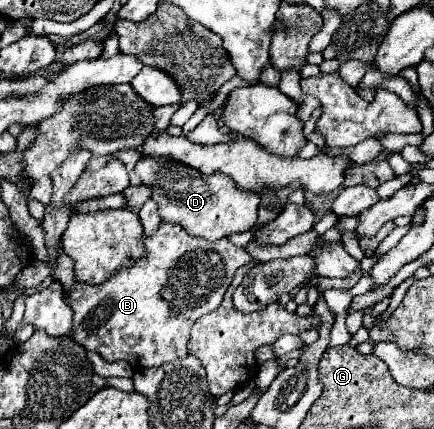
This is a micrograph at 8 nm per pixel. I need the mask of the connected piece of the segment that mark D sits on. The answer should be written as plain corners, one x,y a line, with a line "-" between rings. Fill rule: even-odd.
142,158
134,170
144,184
152,186
152,200
158,204
162,220
180,224
192,236
216,242
220,238
228,238
256,226
260,194
242,194
242,190
238,190
234,186
234,180
226,178
226,174
206,176
190,166
166,160
158,162
154,158

